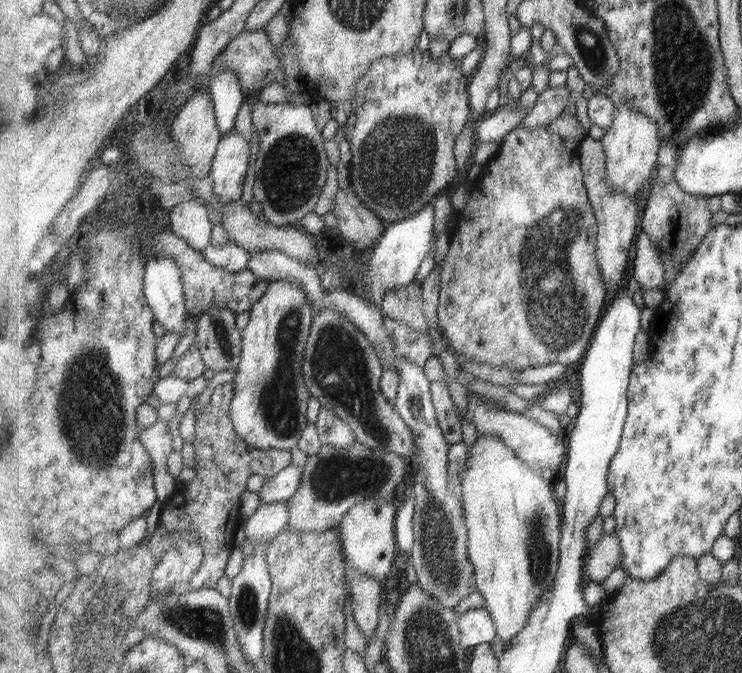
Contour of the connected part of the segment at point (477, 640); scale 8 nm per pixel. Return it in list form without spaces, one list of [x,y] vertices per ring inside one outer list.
[[[474,608],[459,615],[461,645],[471,651],[473,648],[492,643],[497,637],[495,620],[491,613],[483,608]]]

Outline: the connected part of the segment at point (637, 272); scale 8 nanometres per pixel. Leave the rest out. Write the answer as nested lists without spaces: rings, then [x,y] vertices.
[[[644,232],[639,234],[639,242],[635,242],[632,276],[642,290],[645,288],[666,290],[665,268],[653,242]]]

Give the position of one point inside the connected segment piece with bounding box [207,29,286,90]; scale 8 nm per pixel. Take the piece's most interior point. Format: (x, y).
(251, 55)

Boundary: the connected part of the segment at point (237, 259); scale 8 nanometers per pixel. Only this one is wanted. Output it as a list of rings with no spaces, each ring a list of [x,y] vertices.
[[[236,242],[221,244],[221,246],[215,246],[211,243],[203,251],[203,254],[213,266],[219,266],[219,268],[225,268],[231,272],[249,269],[249,260],[253,255]]]

